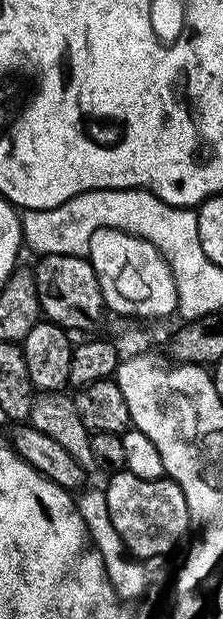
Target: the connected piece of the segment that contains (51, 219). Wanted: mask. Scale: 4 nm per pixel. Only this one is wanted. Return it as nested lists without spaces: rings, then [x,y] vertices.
[[[92,189],[79,193],[58,207],[32,207],[22,217],[22,241],[36,255],[65,253],[71,257],[88,257],[90,239],[100,229],[121,231],[148,240],[151,248],[171,269],[171,282],[196,277],[194,261],[204,261],[206,253],[198,238],[197,212],[165,203],[147,189]]]

